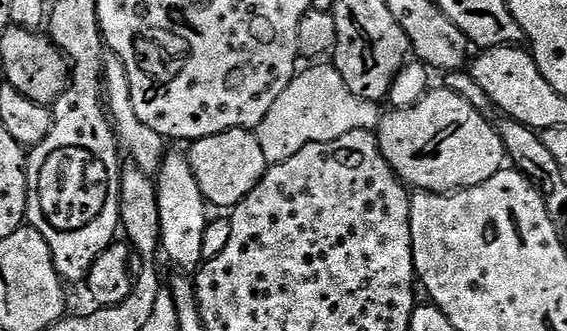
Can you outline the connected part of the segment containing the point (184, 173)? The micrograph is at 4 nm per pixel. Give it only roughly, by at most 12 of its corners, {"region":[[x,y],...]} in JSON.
{"region":[[167,153],[155,183],[162,250],[204,262],[205,200],[186,154]]}

